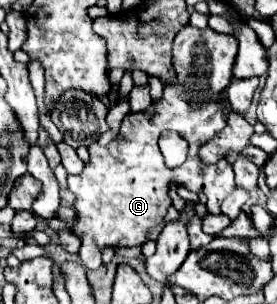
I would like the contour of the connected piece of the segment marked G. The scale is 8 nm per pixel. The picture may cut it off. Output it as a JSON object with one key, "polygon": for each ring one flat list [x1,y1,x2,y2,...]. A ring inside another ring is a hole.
{"polygon":[[185,26,173,42,173,68,177,78,165,84,163,96,141,112,129,112,121,122,119,136,109,146,89,146,91,160,85,164,85,170,79,176,67,178,67,188,75,194,75,210,79,214,75,232,83,240,79,256,85,268,97,270,101,266,103,248,143,246,147,232,163,220,171,206,171,186,183,186,191,192,203,190,209,214,221,214,221,202,235,188,233,166,221,160,211,168,199,168,195,152,203,140,211,140,227,124,229,106,223,108,221,92,233,80,235,56,235,36,217,34,211,28,197,30],[163,130,175,130,189,142,189,156,179,168,171,170,163,162,157,146]]}

